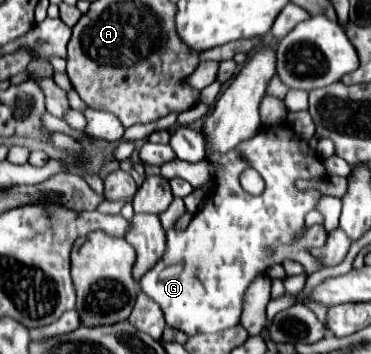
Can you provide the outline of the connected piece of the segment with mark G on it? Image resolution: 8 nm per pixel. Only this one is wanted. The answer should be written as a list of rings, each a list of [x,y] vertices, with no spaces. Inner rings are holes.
[[[278,123],[270,127],[262,127],[252,139],[240,143],[232,151],[220,155],[212,149],[208,143],[206,153],[208,159],[216,165],[220,165],[216,173],[216,191],[206,199],[206,205],[202,211],[194,215],[190,225],[186,229],[168,229],[166,237],[166,251],[162,259],[140,279],[140,289],[146,293],[154,303],[160,305],[166,325],[190,335],[196,333],[218,333],[230,327],[240,325],[240,315],[244,307],[244,293],[254,283],[256,277],[264,275],[266,269],[274,263],[282,263],[286,259],[298,261],[304,265],[306,275],[320,269],[320,263],[310,255],[312,247],[322,247],[326,241],[326,229],[324,227],[310,227],[304,229],[304,217],[312,209],[316,209],[322,193],[318,189],[300,191],[296,187],[298,179],[306,181],[326,181],[326,167],[318,155],[308,155],[300,147],[300,137],[294,133],[294,129],[288,123]],[[246,167],[258,169],[258,173],[264,177],[266,187],[260,195],[248,195],[240,187],[240,173]],[[296,233],[302,233],[300,241],[292,241]],[[266,247],[274,247],[274,253],[268,255]]]

